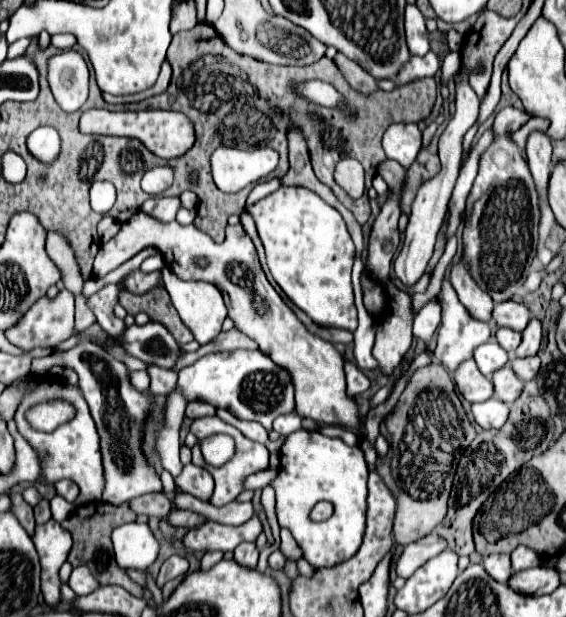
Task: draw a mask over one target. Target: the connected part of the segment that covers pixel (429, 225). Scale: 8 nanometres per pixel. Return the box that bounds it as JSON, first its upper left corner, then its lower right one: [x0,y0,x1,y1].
[394,82,480,288]

